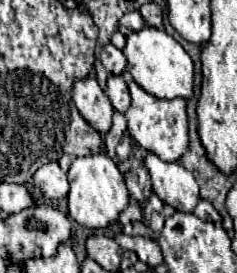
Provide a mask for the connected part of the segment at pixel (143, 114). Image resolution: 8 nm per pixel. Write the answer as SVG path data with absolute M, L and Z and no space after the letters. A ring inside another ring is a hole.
M128 73L126 83L130 87L132 105L124 113L128 119L128 133L130 137L146 151L154 153L162 161L178 161L184 151L188 151L188 117L186 117L186 101L184 99L156 99L154 95L146 93Z

